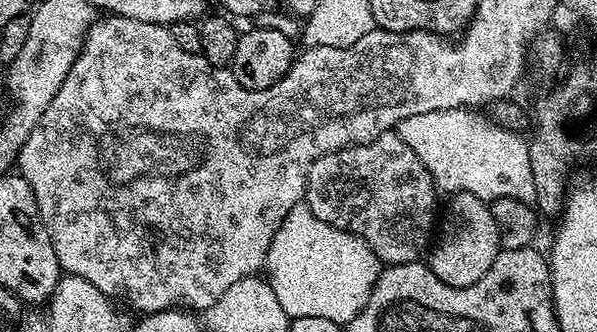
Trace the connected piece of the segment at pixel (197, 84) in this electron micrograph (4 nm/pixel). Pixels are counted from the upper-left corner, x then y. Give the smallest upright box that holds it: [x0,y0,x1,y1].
[18,16,310,315]

